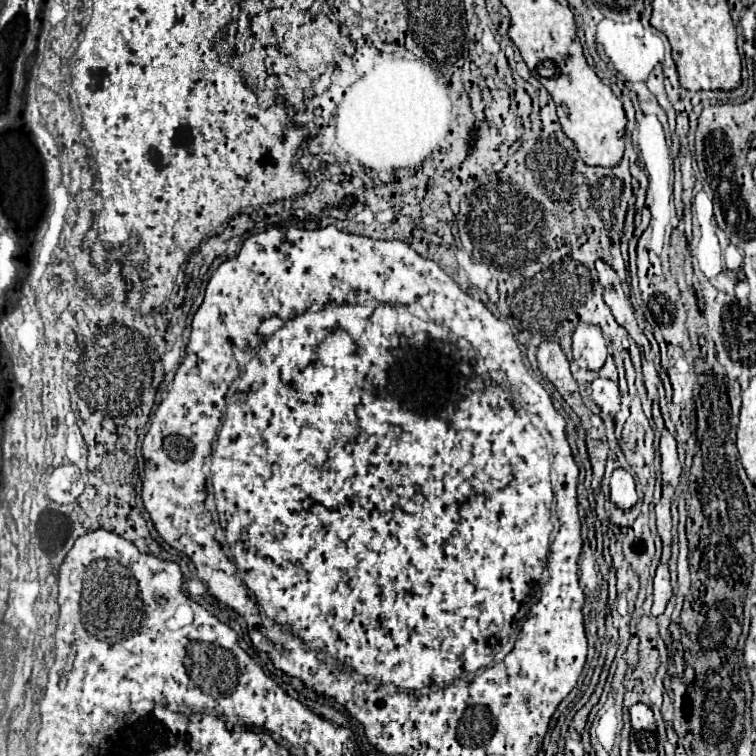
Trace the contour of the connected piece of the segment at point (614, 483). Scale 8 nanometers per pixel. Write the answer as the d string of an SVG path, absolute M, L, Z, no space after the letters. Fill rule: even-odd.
M616 468L612 472L612 480L610 480L610 492L612 492L612 502L622 508L628 510L636 504L638 496L636 496L636 486L634 486L634 478L628 470L624 468Z

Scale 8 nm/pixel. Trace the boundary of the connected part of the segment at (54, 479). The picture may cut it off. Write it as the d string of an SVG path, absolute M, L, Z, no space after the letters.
M74 464L58 466L48 478L48 496L58 504L74 502L84 490L80 470Z

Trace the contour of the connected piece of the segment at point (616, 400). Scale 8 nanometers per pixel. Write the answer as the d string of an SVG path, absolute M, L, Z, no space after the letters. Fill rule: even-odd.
M596 378L592 382L592 398L606 414L616 414L620 410L620 392L618 384L614 384L608 378Z

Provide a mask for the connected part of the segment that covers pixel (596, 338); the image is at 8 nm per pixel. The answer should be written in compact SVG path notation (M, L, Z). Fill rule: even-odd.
M580 322L572 334L572 354L580 368L600 370L608 356L608 342L600 326Z

